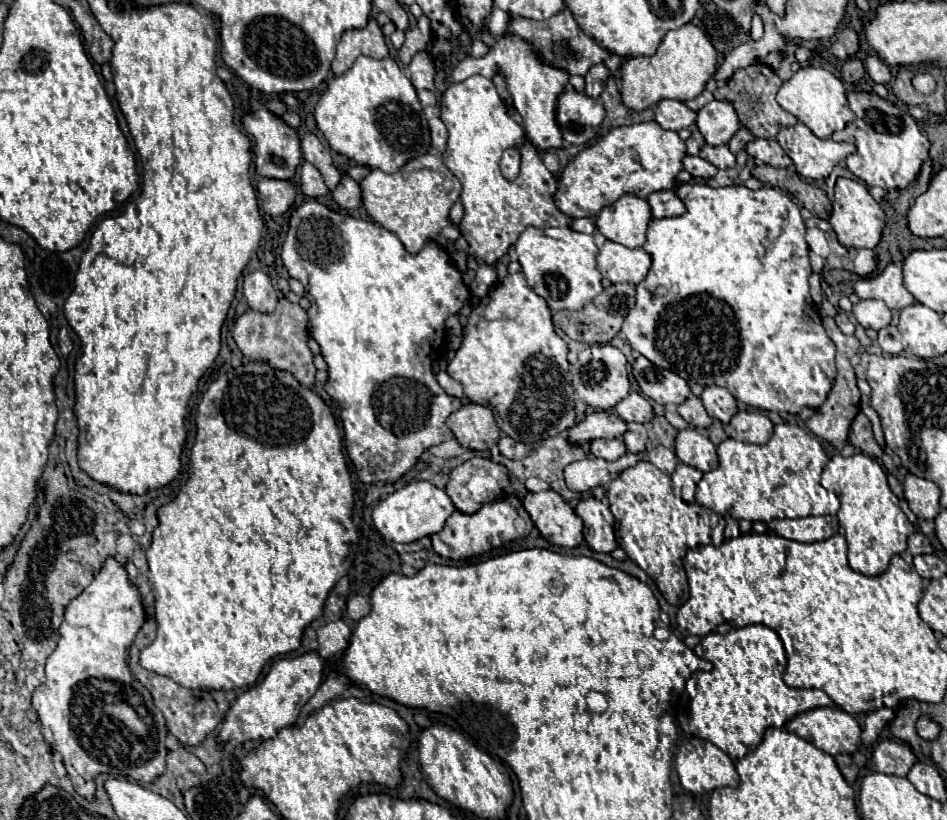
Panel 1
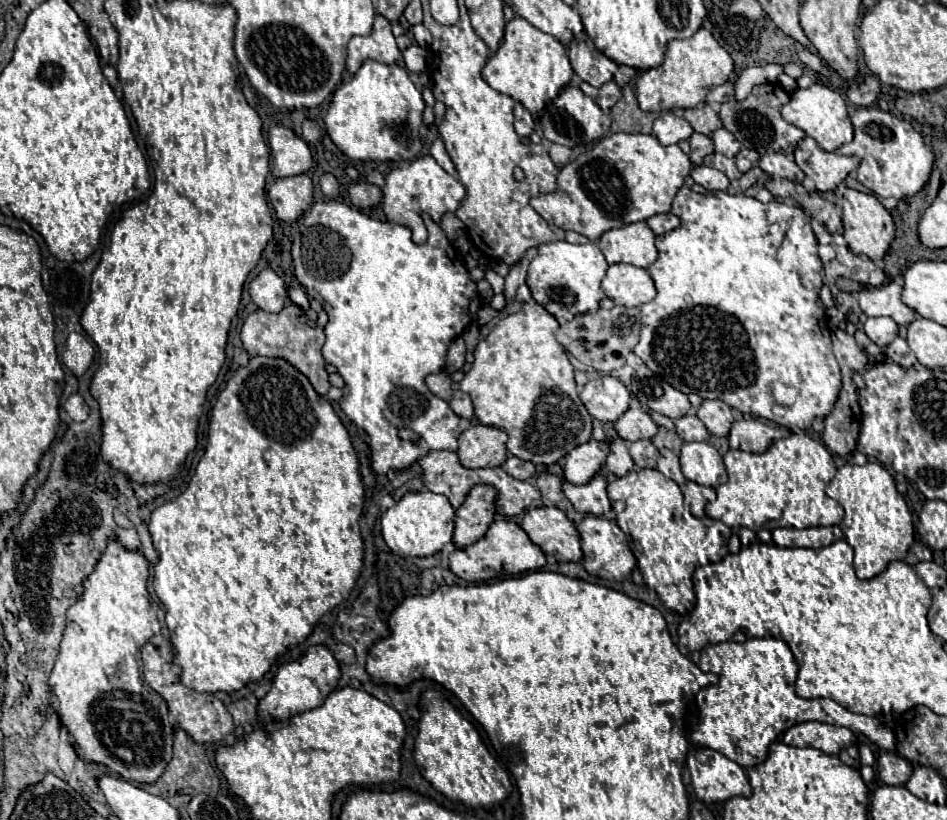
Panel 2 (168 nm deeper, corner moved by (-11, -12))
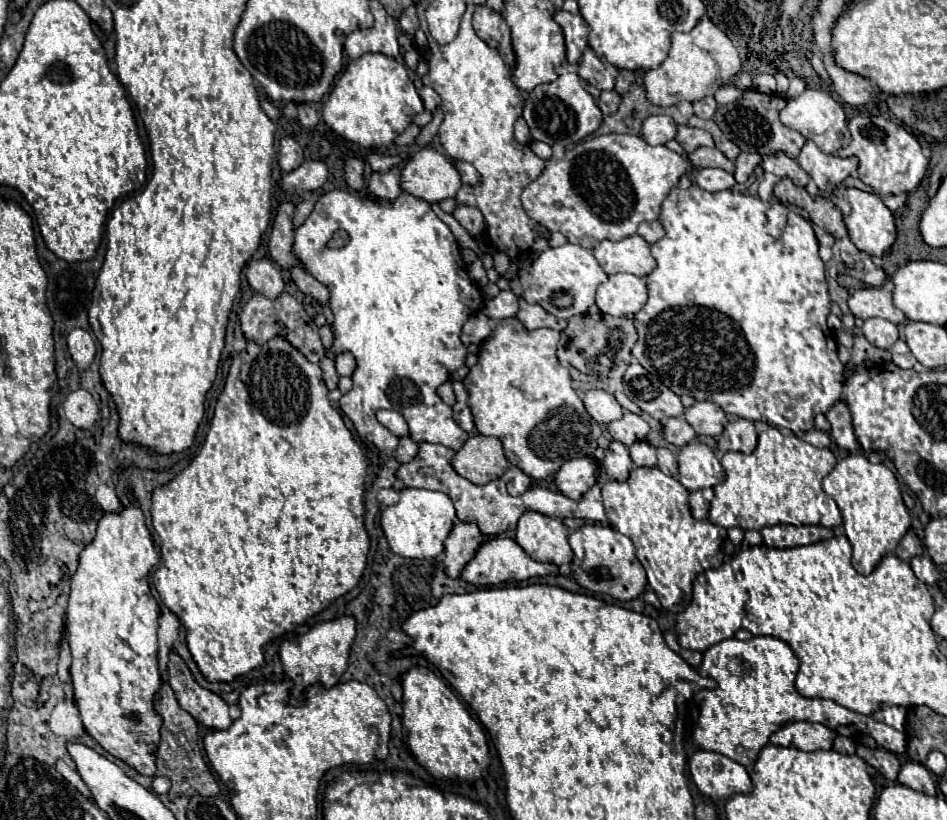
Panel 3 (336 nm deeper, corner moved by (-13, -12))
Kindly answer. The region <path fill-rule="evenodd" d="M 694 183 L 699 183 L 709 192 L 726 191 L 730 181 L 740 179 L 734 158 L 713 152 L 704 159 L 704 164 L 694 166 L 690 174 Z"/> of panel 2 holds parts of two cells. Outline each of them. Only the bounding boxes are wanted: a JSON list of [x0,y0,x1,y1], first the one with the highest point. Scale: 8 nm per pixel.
[[704,152,742,181],[690,164,730,192]]

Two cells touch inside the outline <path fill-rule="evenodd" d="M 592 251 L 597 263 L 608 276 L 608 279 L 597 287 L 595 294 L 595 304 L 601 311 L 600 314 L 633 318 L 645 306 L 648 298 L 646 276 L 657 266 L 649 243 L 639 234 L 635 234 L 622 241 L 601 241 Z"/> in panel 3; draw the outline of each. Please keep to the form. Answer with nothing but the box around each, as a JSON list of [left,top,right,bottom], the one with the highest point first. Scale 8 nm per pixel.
[[592,234,657,278],[595,273,648,318]]

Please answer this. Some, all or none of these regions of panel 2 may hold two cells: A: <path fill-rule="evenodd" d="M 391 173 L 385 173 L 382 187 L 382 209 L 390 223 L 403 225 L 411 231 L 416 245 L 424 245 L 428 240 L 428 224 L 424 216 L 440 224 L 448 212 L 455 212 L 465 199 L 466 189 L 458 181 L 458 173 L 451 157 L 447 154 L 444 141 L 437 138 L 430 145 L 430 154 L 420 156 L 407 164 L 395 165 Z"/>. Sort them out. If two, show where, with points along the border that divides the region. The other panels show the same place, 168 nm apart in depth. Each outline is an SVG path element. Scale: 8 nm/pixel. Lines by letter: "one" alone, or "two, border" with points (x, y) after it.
A: two, border (430, 154), (442, 168), (457, 178)

